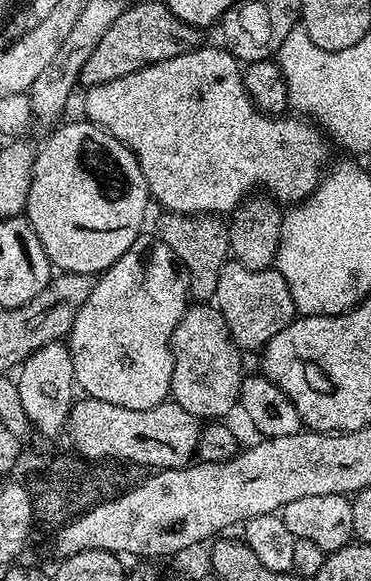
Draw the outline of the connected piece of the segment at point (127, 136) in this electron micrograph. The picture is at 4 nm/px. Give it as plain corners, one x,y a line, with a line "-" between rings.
206,43
184,55
145,65
132,71
132,75
120,75
120,79
89,86
85,90
84,117
133,151
151,198
157,204
159,201
163,210
230,215
251,194
261,190
258,189
261,185
279,203
304,201
324,176
331,149
328,138
317,125
301,116
263,113
244,87
242,71
243,66
229,49
213,49

